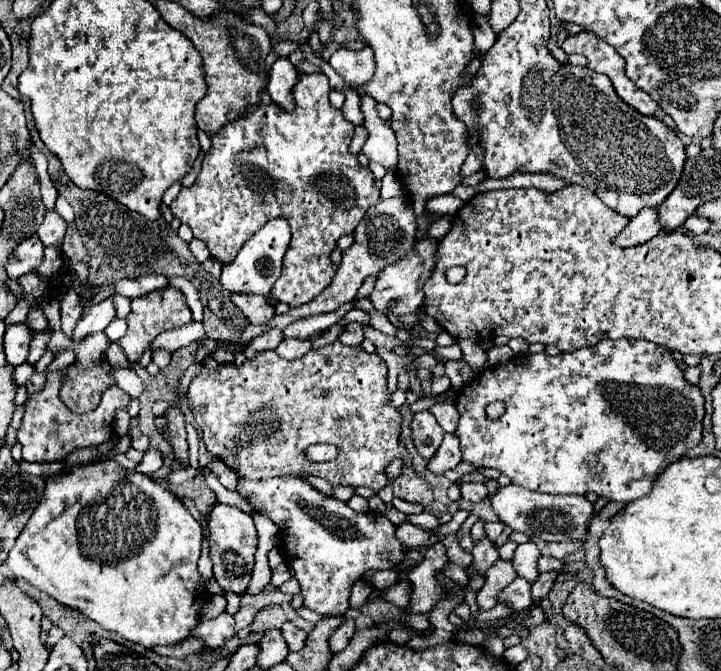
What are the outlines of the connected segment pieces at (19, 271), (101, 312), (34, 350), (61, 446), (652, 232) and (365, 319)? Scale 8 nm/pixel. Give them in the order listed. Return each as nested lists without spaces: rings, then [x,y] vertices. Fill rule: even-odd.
[[[37,235],[25,239],[17,245],[17,249],[11,253],[7,263],[7,275],[9,279],[17,279],[25,273],[33,273],[43,261],[43,243]]]
[[[105,299],[97,305],[91,305],[89,309],[85,309],[85,315],[79,317],[71,339],[73,341],[81,341],[83,337],[97,333],[97,331],[105,331],[105,327],[111,323],[111,319],[115,317],[115,307],[111,303],[111,299]]]
[[[51,329],[33,335],[33,339],[31,339],[31,347],[29,347],[29,357],[27,357],[29,363],[37,363],[37,361],[41,359],[41,355],[43,355],[45,349],[47,349],[49,339],[51,339]]]
[[[51,371],[47,373],[45,387],[33,393],[25,401],[25,415],[21,419],[21,427],[17,429],[17,441],[23,445],[23,459],[25,461],[37,461],[37,463],[47,463],[47,461],[59,461],[67,457],[73,449],[77,447],[97,447],[101,443],[107,443],[113,437],[113,419],[115,413],[129,407],[131,397],[121,391],[119,387],[111,385],[103,397],[99,407],[93,413],[71,413],[65,403],[59,397],[63,385],[63,371]]]
[[[645,209],[639,215],[631,217],[627,227],[613,239],[615,247],[635,247],[641,245],[649,239],[653,239],[661,231],[657,223],[657,211],[655,209]]]
[[[353,308],[344,315],[344,317],[339,321],[339,325],[345,327],[352,322],[358,322],[363,325],[370,325],[370,315],[369,313]]]

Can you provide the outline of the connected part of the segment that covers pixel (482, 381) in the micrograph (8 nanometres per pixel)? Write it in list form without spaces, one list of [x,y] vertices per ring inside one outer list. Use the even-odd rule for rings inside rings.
[[[617,339],[617,341],[601,341],[593,347],[585,347],[579,351],[571,353],[559,353],[555,357],[547,353],[525,353],[519,359],[511,359],[503,365],[493,365],[481,371],[469,385],[465,385],[457,397],[455,397],[455,407],[459,411],[459,423],[457,423],[457,437],[461,441],[461,453],[463,461],[475,465],[475,467],[493,467],[501,471],[501,475],[509,477],[511,483],[523,485],[531,491],[541,491],[541,493],[561,493],[561,495],[587,495],[595,493],[597,497],[603,497],[607,501],[619,501],[619,503],[631,503],[643,495],[649,495],[653,489],[653,483],[657,475],[669,465],[679,461],[689,449],[693,449],[697,443],[701,443],[701,429],[703,429],[703,415],[705,415],[705,399],[703,393],[697,385],[691,385],[683,379],[683,371],[677,367],[673,355],[665,347],[657,347],[655,343],[649,341],[639,341],[639,339]],[[493,401],[503,401],[505,403],[505,413],[491,421],[485,415],[485,407]]]

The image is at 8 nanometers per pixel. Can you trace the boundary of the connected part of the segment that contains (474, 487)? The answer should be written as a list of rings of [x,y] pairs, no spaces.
[[[465,483],[461,485],[461,497],[471,503],[479,503],[487,497],[487,487],[483,483]]]

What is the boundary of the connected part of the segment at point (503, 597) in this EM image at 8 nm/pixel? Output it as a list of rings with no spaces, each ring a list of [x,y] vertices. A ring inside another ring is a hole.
[[[517,577],[509,587],[505,587],[505,591],[499,595],[499,601],[503,603],[511,603],[515,611],[523,611],[529,605],[533,605],[531,599],[531,583],[523,577]]]

